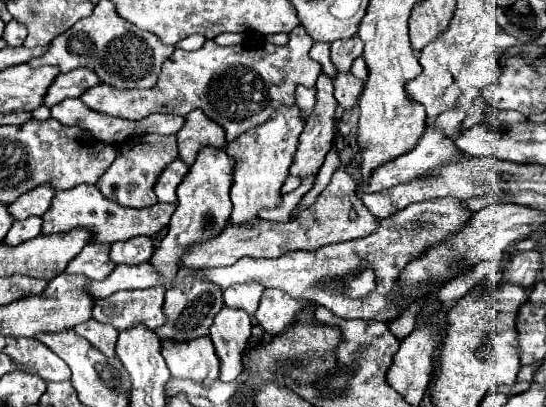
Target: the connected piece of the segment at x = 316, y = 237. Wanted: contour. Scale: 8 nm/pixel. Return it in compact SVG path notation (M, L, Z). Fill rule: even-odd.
M337 170L331 176L331 182L327 188L317 196L317 200L307 206L295 220L289 222L267 222L267 220L257 220L257 222L247 222L245 226L227 226L227 230L219 236L213 238L211 242L203 242L203 246L193 246L191 254L185 254L181 266L183 268L215 268L215 266L231 266L239 258L245 256L267 256L271 258L275 252L275 258L287 250L313 250L319 246L335 244L335 242L345 242L345 240L355 240L355 238L365 238L377 230L379 222L377 218L363 206L361 198L357 196L357 184L355 180L345 172ZM351 210L355 210L355 220L349 218Z

